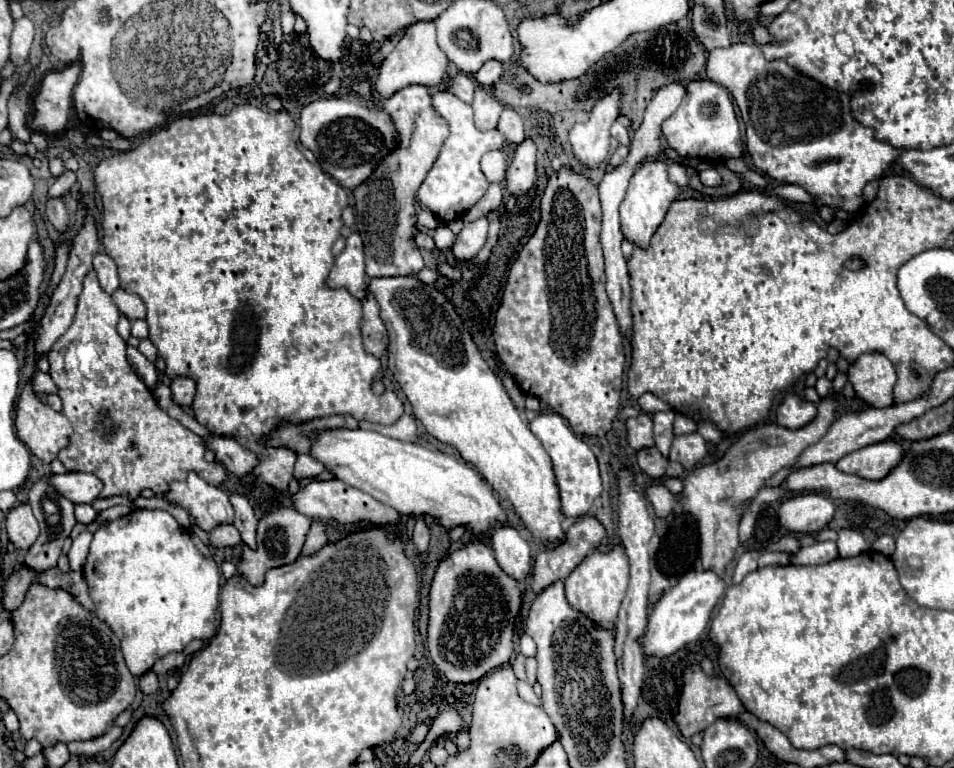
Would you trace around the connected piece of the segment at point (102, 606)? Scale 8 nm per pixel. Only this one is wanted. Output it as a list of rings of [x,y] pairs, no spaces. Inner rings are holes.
[[[134,509],[128,515],[122,515],[122,517],[114,519],[114,521],[108,521],[108,523],[100,525],[98,531],[94,533],[94,539],[92,539],[92,545],[90,545],[90,553],[88,553],[88,559],[86,559],[84,567],[82,567],[82,573],[84,573],[84,579],[88,581],[88,591],[90,591],[90,597],[92,597],[94,605],[96,605],[96,611],[94,611],[96,617],[100,617],[100,621],[108,623],[108,627],[116,633],[116,637],[122,637],[120,639],[122,655],[126,659],[126,665],[128,665],[130,673],[136,675],[136,677],[146,673],[164,655],[168,655],[172,651],[182,651],[192,639],[208,641],[210,637],[216,635],[216,611],[218,611],[218,595],[220,595],[220,571],[218,571],[218,565],[214,563],[214,559],[206,559],[204,555],[200,555],[200,551],[190,541],[188,531],[184,527],[180,527],[178,521],[168,511]]]

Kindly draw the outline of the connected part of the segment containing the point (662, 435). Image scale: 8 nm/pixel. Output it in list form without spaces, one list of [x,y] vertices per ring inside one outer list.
[[[664,411],[664,413],[654,413],[654,439],[656,439],[656,447],[660,449],[660,453],[664,453],[664,457],[668,457],[670,445],[672,445],[672,423],[674,423],[674,413],[672,411]]]

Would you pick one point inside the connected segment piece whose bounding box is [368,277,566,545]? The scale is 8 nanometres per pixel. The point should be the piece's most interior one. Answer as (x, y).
(461, 402)

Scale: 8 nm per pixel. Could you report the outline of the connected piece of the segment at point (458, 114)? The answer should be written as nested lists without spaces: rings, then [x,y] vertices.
[[[436,91],[432,95],[432,103],[436,111],[448,121],[450,135],[444,141],[438,159],[434,161],[432,169],[428,171],[424,183],[418,189],[418,199],[422,205],[426,205],[432,213],[436,213],[442,221],[452,221],[460,215],[464,215],[488,189],[488,181],[482,179],[480,159],[486,151],[502,149],[504,137],[498,131],[478,131],[472,121],[472,107],[464,101],[460,101],[450,91]]]

